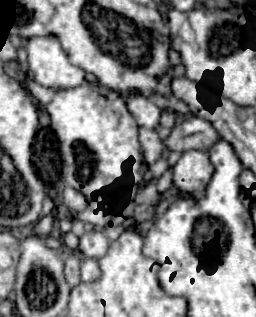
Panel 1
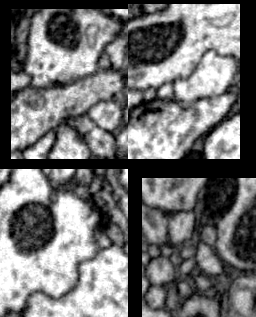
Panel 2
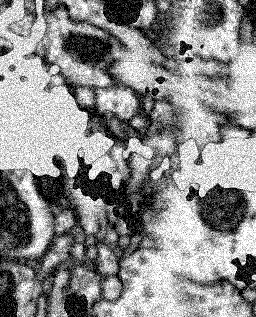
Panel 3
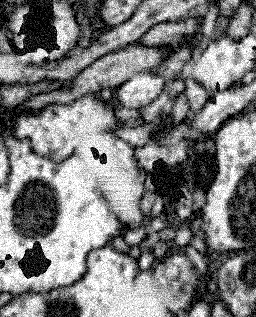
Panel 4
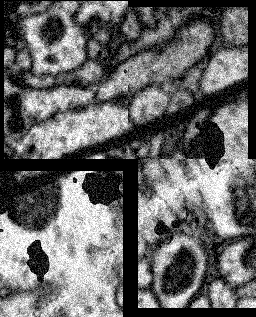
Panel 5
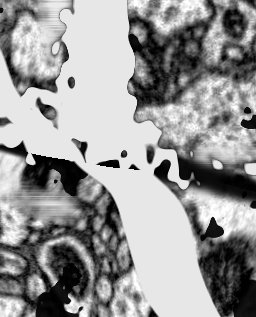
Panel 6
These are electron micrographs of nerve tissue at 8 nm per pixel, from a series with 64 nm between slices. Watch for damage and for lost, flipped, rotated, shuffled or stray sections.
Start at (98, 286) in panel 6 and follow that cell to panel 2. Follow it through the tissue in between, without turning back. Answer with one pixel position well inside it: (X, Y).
(156, 295)

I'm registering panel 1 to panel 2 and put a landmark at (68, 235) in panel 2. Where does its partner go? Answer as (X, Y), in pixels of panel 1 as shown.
(171, 236)

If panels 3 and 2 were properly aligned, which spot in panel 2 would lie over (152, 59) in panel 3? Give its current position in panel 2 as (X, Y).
(114, 59)

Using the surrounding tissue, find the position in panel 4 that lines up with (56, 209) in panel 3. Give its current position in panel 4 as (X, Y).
(198, 201)

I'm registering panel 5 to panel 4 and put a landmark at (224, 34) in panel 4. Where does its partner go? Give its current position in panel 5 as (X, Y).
(229, 53)

